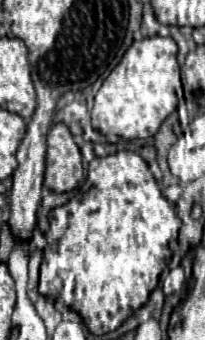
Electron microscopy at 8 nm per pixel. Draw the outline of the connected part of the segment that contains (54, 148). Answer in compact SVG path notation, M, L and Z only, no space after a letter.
M54 124L48 132L44 186L52 192L70 192L84 180L82 154L66 124Z

